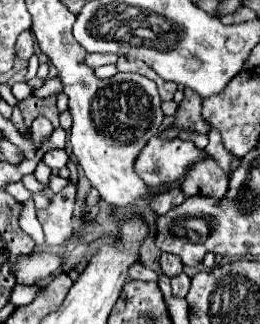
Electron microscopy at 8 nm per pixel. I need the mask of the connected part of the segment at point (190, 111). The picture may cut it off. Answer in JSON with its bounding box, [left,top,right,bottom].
[159,89,209,139]

